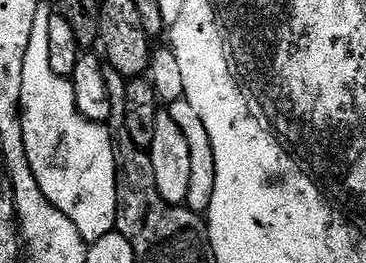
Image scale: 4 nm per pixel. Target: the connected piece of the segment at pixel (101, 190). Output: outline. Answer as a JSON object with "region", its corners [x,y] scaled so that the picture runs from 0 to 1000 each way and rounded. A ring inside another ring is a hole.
{"region":[[[104,68],[82,137],[82,175],[71,198],[60,259],[60,357],[49,399],[55,475],[66,540],[66,582],[77,601],[77,635],[87,643],[120,749],[161,806],[180,814],[232,920],[257,920],[290,890],[320,878],[317,802],[328,791],[317,692],[322,681],[322,563],[303,529],[284,532],[281,498],[230,502],[235,460],[208,384],[208,327],[180,289],[148,281],[137,251],[137,99],[131,76]]]}

